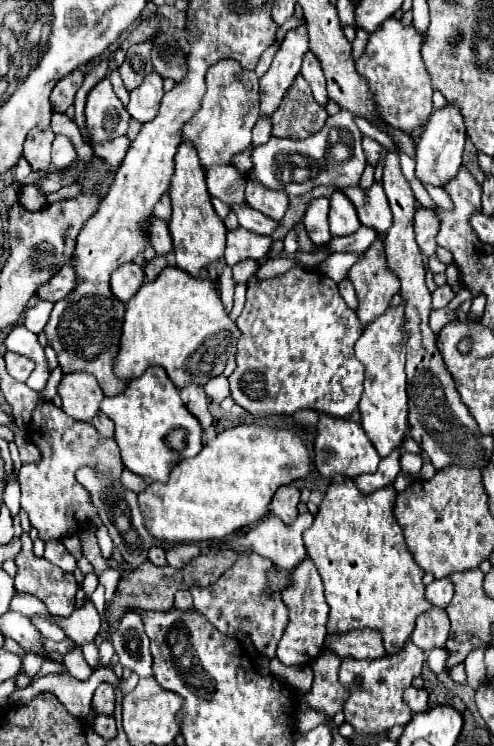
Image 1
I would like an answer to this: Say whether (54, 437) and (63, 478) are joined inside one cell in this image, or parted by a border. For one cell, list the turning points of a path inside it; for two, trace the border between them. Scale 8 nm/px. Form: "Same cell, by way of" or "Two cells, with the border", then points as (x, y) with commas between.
Same cell, by way of (56, 470)

